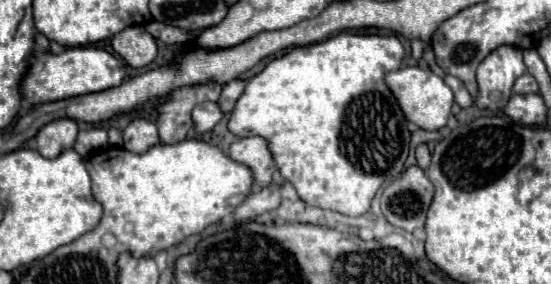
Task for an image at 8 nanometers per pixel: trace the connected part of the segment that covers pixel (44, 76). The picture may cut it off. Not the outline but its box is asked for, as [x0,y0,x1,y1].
[20,47,126,105]

